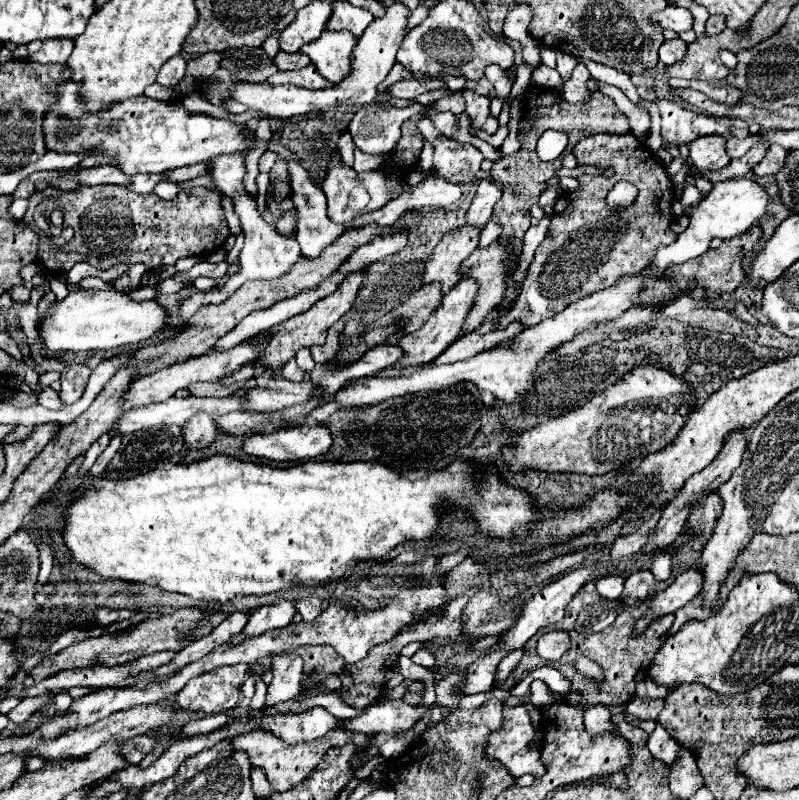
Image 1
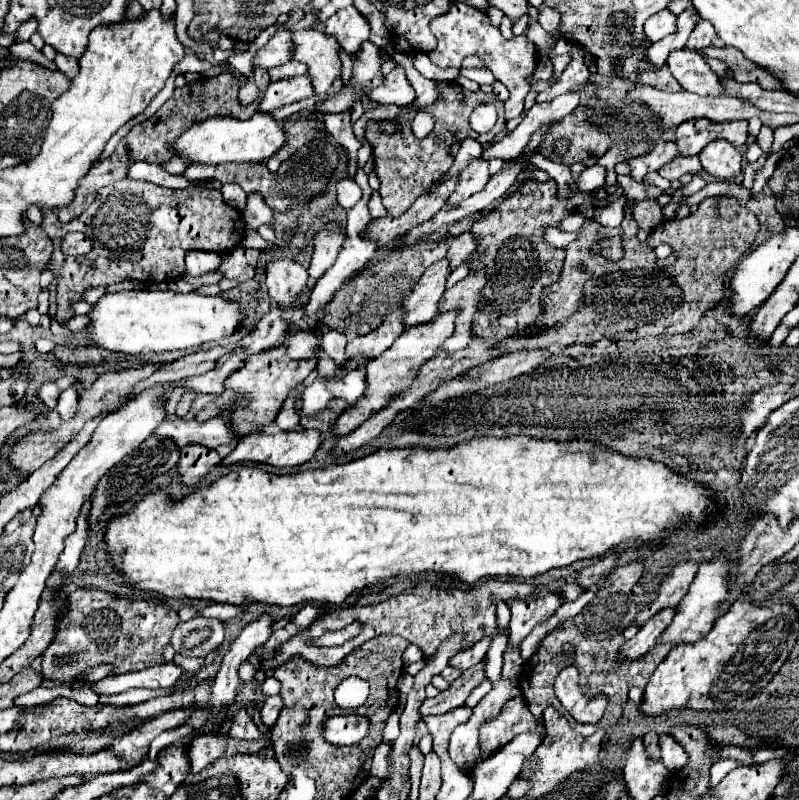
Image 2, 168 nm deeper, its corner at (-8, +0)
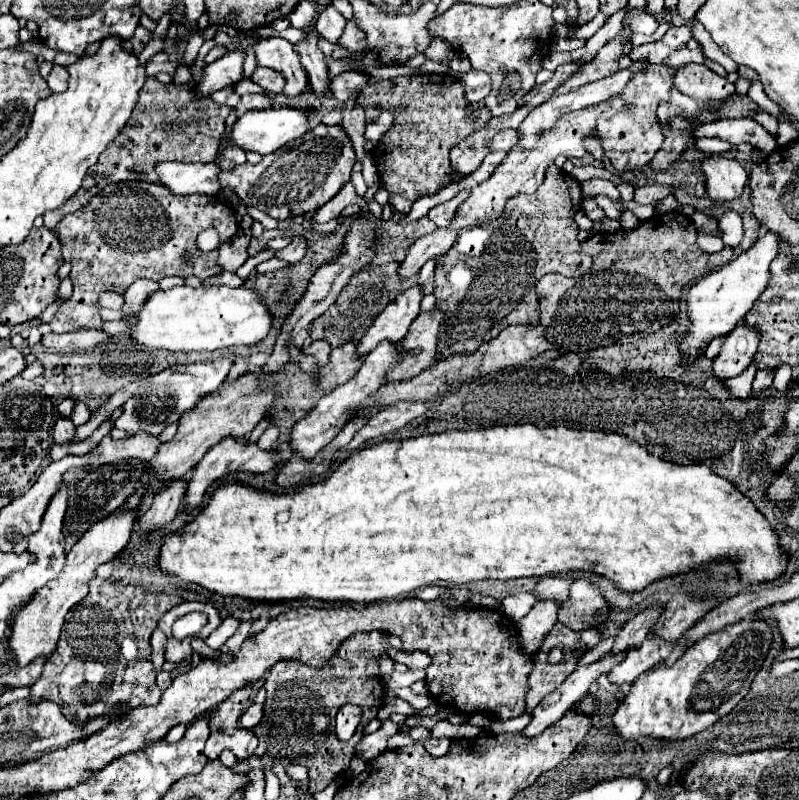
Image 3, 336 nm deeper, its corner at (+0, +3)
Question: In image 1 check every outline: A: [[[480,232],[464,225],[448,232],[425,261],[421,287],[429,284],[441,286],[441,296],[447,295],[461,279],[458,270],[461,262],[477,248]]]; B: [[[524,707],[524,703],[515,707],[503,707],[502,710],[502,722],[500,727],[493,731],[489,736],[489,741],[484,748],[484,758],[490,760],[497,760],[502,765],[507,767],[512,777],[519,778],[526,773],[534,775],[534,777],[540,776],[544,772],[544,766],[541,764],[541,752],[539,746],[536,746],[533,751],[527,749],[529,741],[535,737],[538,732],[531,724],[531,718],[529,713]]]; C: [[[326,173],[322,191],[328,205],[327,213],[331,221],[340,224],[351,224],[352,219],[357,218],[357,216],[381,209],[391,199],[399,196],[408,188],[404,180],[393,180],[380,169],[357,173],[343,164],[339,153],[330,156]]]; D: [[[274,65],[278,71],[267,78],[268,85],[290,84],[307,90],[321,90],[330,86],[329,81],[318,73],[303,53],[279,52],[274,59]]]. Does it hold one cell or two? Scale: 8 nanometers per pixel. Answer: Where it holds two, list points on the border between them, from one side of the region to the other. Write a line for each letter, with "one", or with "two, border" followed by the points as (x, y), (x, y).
A: one
B: one
C: one
D: two, border (309, 64), (295, 70), (278, 70)

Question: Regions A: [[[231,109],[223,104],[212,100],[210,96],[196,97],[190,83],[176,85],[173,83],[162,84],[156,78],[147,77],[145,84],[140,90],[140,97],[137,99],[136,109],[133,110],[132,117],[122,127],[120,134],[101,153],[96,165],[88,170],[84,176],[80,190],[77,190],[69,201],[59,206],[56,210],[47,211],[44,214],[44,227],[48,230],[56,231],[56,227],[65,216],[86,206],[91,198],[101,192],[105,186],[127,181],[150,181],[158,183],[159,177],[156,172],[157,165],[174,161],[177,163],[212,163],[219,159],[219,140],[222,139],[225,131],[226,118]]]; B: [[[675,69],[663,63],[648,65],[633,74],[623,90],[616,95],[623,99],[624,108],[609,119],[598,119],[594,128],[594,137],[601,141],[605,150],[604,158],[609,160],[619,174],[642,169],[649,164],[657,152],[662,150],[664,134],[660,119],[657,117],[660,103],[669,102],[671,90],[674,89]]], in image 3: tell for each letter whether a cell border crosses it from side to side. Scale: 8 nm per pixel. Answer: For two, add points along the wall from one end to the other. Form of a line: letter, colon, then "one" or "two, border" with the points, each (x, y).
A: one
B: one

